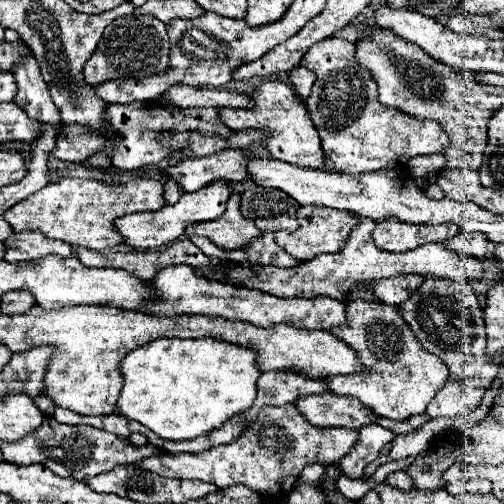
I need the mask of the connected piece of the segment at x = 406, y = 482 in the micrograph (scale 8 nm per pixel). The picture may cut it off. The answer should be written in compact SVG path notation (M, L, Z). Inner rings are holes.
M394 472L388 476L388 484L396 486L396 488L402 488L402 490L410 490L412 486L412 478L408 472Z

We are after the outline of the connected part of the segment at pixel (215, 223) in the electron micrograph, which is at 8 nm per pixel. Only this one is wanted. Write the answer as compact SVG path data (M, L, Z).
M234 192L228 198L226 212L220 218L212 220L212 222L190 224L186 228L186 234L188 236L192 236L192 234L206 236L224 250L238 250L238 248L246 246L250 240L254 240L256 236L260 236L262 232L254 226L252 220L248 220L240 214L240 194Z

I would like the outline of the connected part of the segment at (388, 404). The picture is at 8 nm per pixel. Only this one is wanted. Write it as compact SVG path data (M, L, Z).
M352 300L346 304L344 326L332 328L330 332L358 354L358 360L366 370L322 380L330 392L340 396L354 396L362 404L370 406L378 416L390 420L406 420L414 414L424 414L430 400L448 380L446 364L420 346L402 314L392 306L376 300Z

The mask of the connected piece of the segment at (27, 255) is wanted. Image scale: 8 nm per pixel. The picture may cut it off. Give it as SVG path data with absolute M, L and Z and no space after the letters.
M12 232L6 240L6 260L34 260L48 254L72 256L72 246L58 240L48 240L42 232Z

